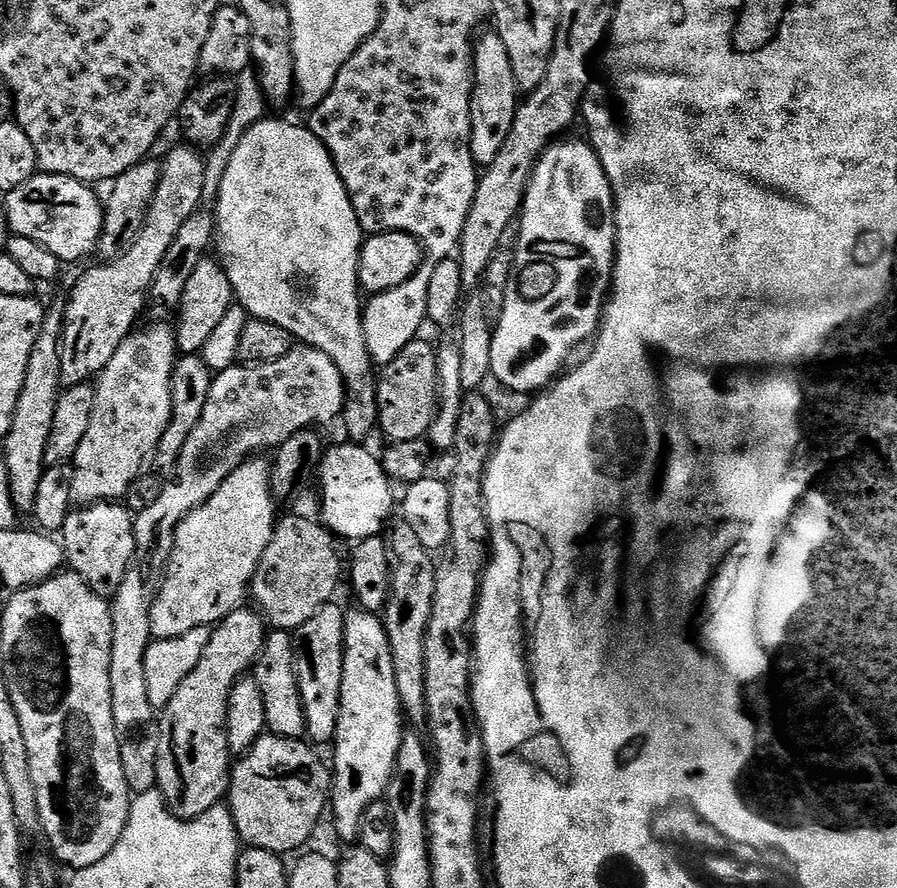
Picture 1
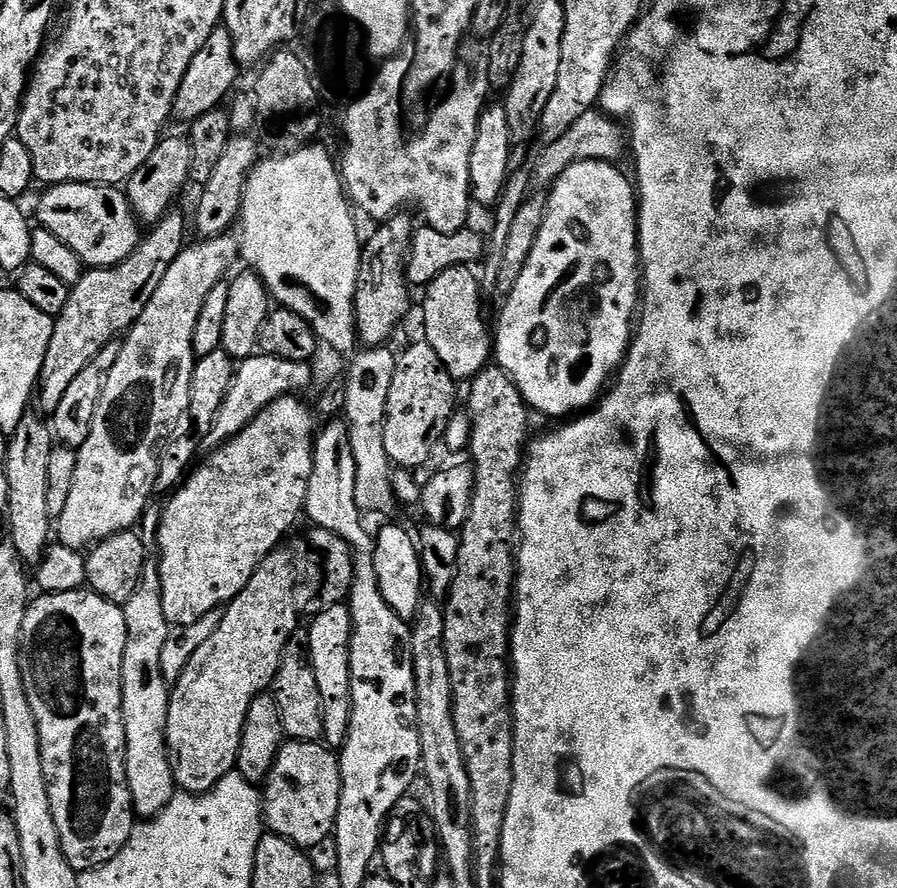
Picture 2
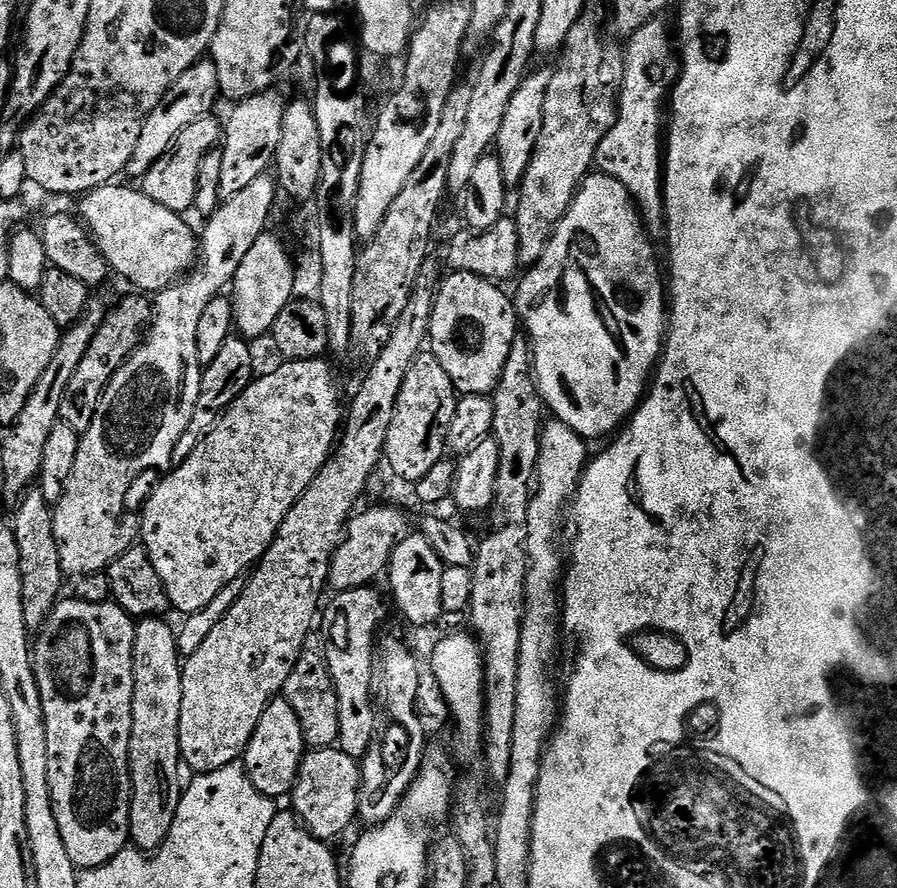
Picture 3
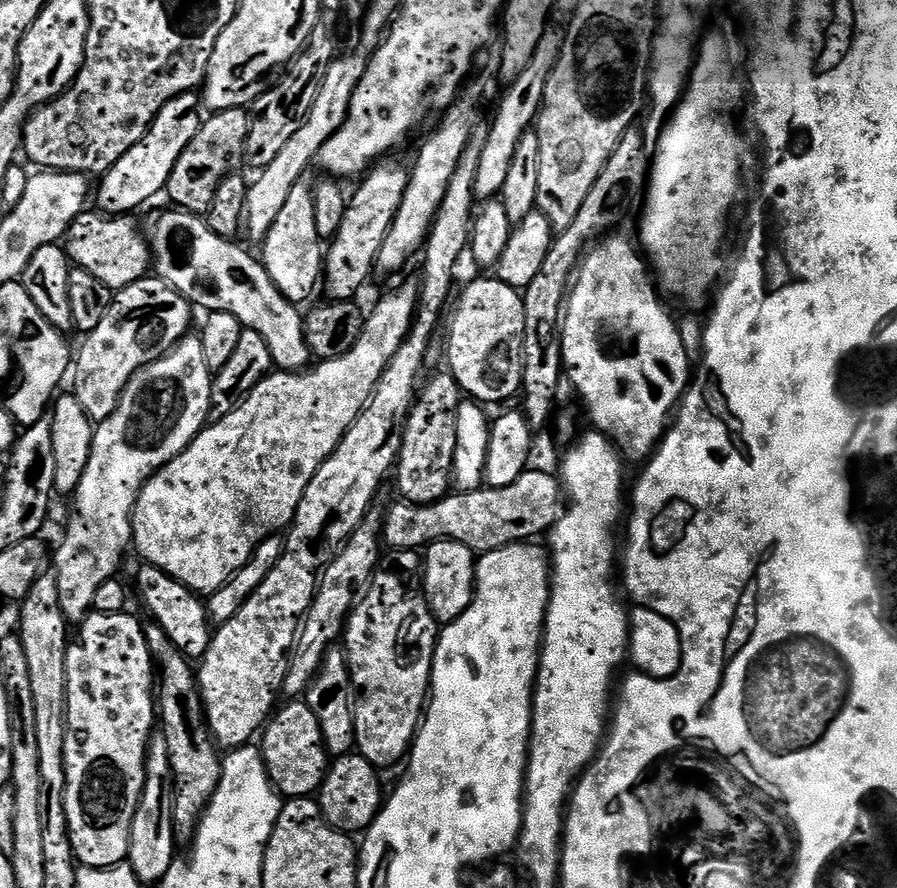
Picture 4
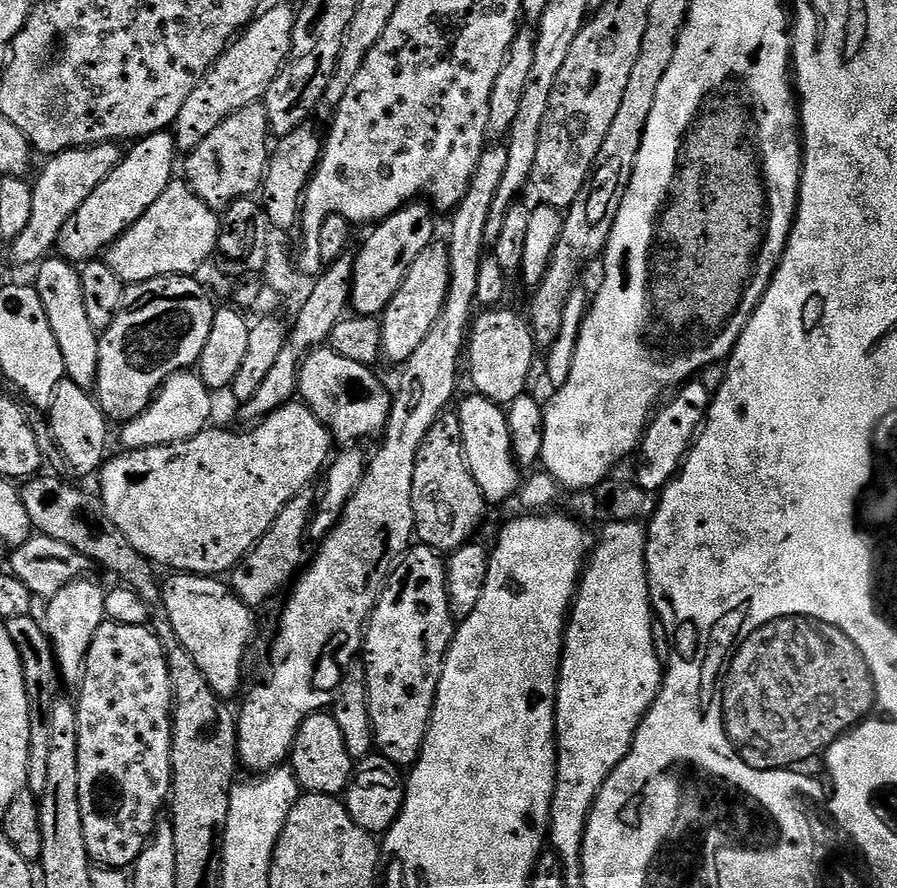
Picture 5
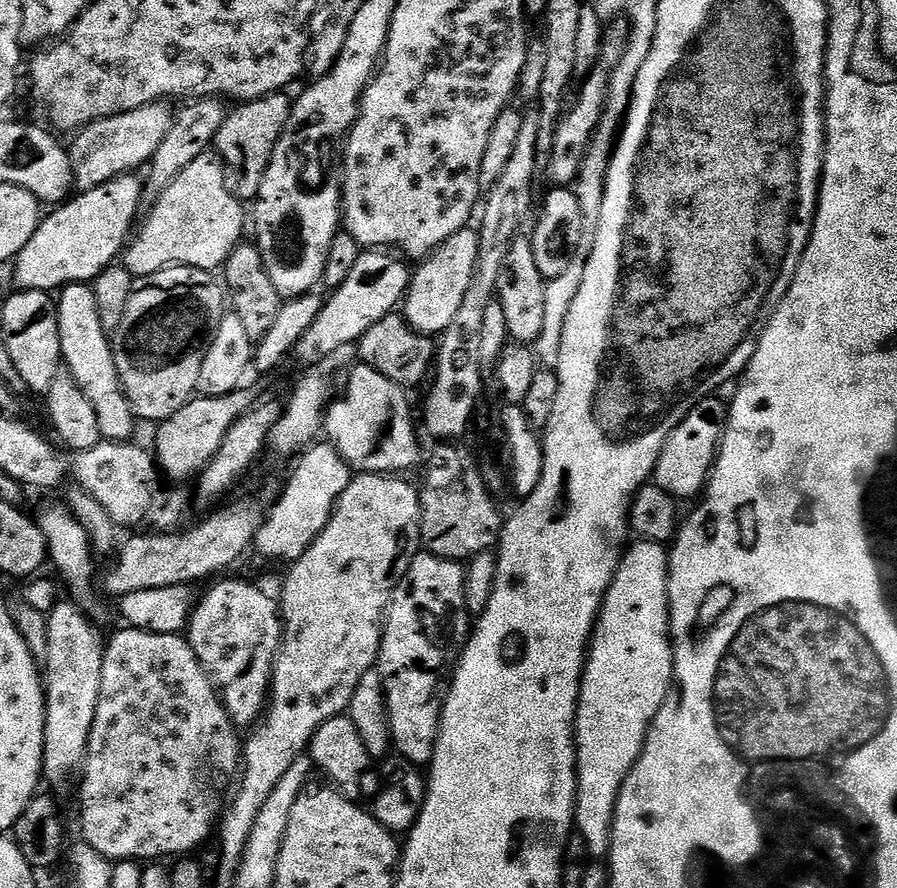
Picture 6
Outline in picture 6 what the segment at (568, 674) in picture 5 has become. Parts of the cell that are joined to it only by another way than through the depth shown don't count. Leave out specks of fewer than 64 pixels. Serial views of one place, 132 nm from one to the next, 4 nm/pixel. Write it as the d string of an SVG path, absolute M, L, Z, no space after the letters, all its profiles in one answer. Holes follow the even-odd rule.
M641 539L636 544L633 543L631 547L627 549L627 552L624 556L623 563L620 564L619 571L616 572L616 578L615 582L611 585L611 587L608 588L608 594L606 598L604 599L604 607L601 609L600 612L600 618L596 622L596 626L594 629L594 635L592 638L592 642L590 645L590 655L585 663L584 666L584 679L580 682L580 708L578 711L576 711L576 763L578 765L576 770L576 781L578 782L578 790L576 791L576 822L575 827L578 829L578 836L581 841L586 845L587 851L592 851L594 855L596 855L596 858L604 858L608 855L608 846L610 843L610 833L612 831L612 819L614 818L614 810L616 809L616 803L618 802L618 796L620 794L620 791L622 790L624 783L626 782L628 775L630 774L633 767L635 767L636 763L638 762L640 755L642 754L644 750L644 743L646 742L648 738L648 732L652 729L652 724L656 721L656 716L659 715L660 711L669 703L668 701L668 691L673 691L674 688L674 677L677 675L678 672L678 660L676 664L676 660L674 657L672 657L672 644L674 648L674 640L671 636L668 637L668 634L670 635L670 607L668 602L668 558L670 555L669 549L665 547L663 543L657 542L655 540L647 540L647 539Z

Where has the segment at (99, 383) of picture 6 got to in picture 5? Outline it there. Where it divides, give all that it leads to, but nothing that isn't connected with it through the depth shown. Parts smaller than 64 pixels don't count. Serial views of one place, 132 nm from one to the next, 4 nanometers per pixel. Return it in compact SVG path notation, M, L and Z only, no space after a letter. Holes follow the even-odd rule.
M45 258L35 269L34 287L38 298L42 298L42 306L46 310L46 318L50 318L50 326L54 330L54 338L58 338L58 350L62 350L65 377L78 386L91 389L98 374L98 350L100 336L90 326L90 318L86 318L86 305L82 303L82 282L77 265L63 259Z

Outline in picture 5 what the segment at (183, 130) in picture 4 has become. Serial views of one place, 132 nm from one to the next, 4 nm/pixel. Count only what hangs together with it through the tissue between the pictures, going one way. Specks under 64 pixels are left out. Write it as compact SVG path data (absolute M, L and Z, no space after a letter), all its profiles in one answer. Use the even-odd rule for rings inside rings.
M171 131L145 136L129 148L132 149L123 153L120 165L89 194L86 202L82 202L74 214L70 214L66 226L62 226L58 252L63 259L79 266L85 260L94 260L107 253L108 247L122 233L130 230L130 226L134 226L134 222L138 222L138 218L142 218L142 214L146 214L146 210L150 210L150 206L162 198L162 190L172 183L172 167L175 164L177 167L178 149L176 137Z

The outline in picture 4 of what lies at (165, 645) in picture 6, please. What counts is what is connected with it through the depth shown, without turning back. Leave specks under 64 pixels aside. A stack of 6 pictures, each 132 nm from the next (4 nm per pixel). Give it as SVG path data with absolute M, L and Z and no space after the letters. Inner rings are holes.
M127 611L114 614L89 612L79 625L80 633L77 636L75 633L69 643L66 654L66 822L72 852L85 868L112 868L127 861L130 830L144 793L144 764L148 761L148 745L154 735L152 727L158 724L158 700L154 695L158 676L154 671L154 657L146 642L145 625L128 615Z

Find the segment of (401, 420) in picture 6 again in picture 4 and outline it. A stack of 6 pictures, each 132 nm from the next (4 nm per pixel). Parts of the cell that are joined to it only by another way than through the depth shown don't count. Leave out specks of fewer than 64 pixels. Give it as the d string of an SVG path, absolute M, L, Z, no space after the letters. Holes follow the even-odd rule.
M171 211L162 213L152 224L150 251L155 275L186 297L189 304L201 304L208 312L234 314L245 328L262 334L262 342L270 346L273 365L279 371L307 369L310 353L304 337L304 316L293 301L280 295L263 263L229 237L210 231L207 219L197 213Z

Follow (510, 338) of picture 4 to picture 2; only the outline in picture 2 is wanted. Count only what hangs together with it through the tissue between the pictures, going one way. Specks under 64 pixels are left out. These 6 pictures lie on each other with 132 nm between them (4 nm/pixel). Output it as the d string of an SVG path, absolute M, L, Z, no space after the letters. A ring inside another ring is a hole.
M465 265L451 267L438 274L425 287L422 316L424 340L442 362L445 370L457 382L466 382L487 367L492 356L492 334L482 318L481 283Z

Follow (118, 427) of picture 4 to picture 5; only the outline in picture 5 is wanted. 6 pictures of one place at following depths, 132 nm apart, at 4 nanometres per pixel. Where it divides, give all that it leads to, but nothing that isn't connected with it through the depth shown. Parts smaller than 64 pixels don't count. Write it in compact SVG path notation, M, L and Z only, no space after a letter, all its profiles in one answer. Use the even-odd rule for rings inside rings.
M195 371L179 372L172 376L140 416L127 421L120 432L120 440L125 449L153 448L163 444L179 444L209 427L212 416L213 393L203 384ZM81 578L70 582L70 586L62 586L58 594L47 601L48 609L42 615L44 631L52 640L52 652L56 655L56 666L61 681L72 686L79 685L84 678L84 663L90 650L90 642L94 642L94 634L106 623L104 614L104 598L106 588L95 584L92 578Z

